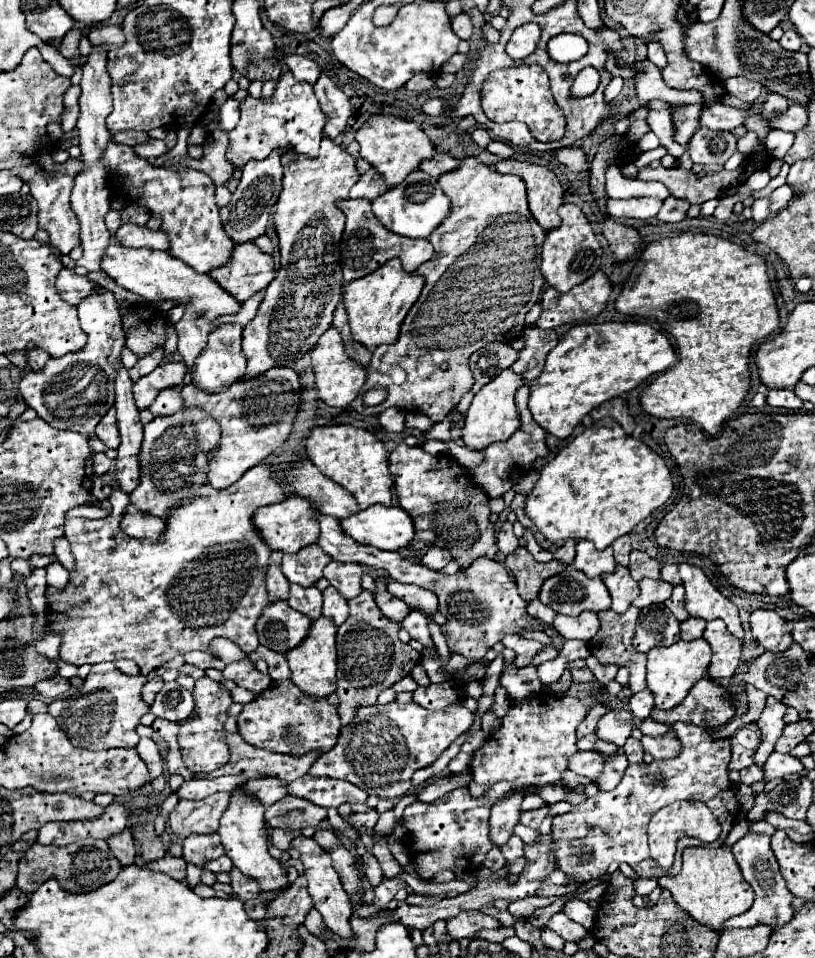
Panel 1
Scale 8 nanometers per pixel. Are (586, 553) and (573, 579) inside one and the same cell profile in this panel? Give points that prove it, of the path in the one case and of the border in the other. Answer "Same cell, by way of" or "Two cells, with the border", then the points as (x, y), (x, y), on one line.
Two cells, with the border (570, 566), (572, 569), (580, 570), (581, 572), (583, 572), (583, 574), (585, 574), (585, 576), (588, 576), (589, 578), (601, 577)

